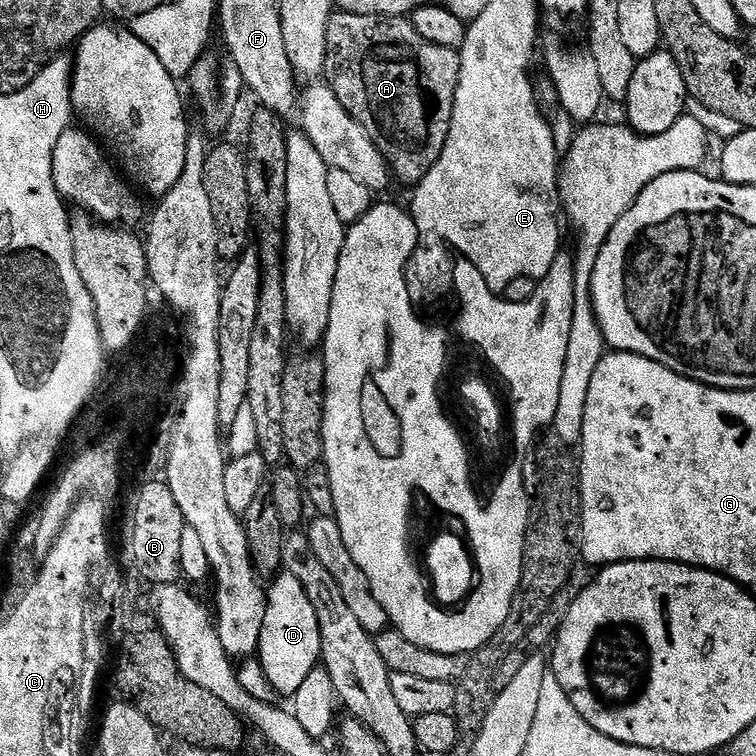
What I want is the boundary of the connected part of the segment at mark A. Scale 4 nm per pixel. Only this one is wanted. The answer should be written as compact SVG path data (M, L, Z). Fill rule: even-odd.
M339 10L333 11L330 18L330 26L326 26L326 66L324 67L323 79L326 81L332 93L342 102L342 106L355 120L366 130L366 134L378 146L382 158L388 163L388 169L392 171L393 177L404 184L415 186L430 174L434 162L442 154L446 146L446 138L450 134L450 118L454 110L454 94L458 90L458 78L460 77L460 54L455 48L438 46L434 42L426 42L418 30L414 30L411 19L402 16L363 16L362 14L350 14Z

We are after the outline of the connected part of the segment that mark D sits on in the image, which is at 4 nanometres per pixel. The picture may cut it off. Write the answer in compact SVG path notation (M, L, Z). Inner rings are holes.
M286 570L281 571L271 584L267 589L268 609L266 622L262 622L258 659L262 662L262 670L266 670L266 678L270 678L270 686L274 686L281 697L290 698L298 686L306 682L306 674L313 672L322 660L318 614L314 614L314 606L306 590L302 590L302 582Z

